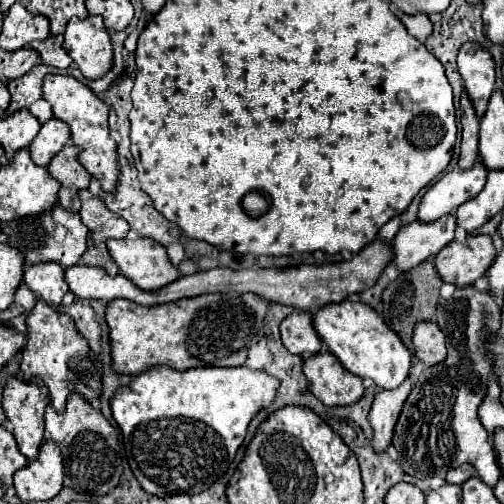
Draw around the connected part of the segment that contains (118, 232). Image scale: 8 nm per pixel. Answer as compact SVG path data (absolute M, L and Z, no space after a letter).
M82 189L80 193L80 217L82 223L88 227L88 249L82 255L84 265L98 265L110 275L118 275L118 267L108 255L106 239L118 237L124 239L128 233L128 223L120 215L114 215L100 197L92 195L88 189Z

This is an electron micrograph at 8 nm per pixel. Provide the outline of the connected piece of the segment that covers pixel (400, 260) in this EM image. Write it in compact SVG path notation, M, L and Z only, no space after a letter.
M448 215L438 219L436 223L420 223L414 221L410 225L400 227L392 241L396 269L408 271L424 263L428 257L438 255L442 247L446 247L454 239L456 217Z

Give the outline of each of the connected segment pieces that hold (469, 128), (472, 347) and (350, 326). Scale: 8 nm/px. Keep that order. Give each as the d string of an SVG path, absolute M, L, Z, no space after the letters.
M462 91L460 109L462 109L462 145L460 145L458 167L466 171L474 167L474 163L478 161L478 123L480 123L466 91Z
M470 285L456 289L450 299L440 299L436 323L446 335L448 357L420 373L394 427L392 445L400 455L400 467L416 479L444 479L450 467L470 463L476 467L478 477L494 487L500 479L500 467L488 433L480 423L478 407L492 375L486 359L486 339L500 327L500 307L488 291L476 291Z
M342 301L342 303L334 303L334 305L326 305L322 309L318 309L312 317L314 329L318 333L318 337L330 347L330 351L340 359L340 363L354 375L366 379L370 377L378 387L382 389L396 389L406 377L408 377L408 369L410 369L410 351L402 345L400 337L384 323L382 315L378 311L374 311L370 305L362 303L362 301Z

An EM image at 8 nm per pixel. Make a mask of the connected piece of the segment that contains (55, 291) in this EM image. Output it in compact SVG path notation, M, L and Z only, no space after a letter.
M38 263L24 269L24 283L48 305L58 305L68 293L64 267L60 263Z

